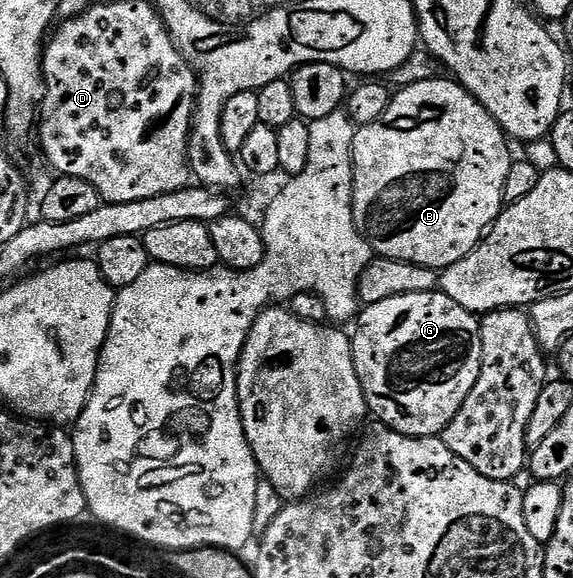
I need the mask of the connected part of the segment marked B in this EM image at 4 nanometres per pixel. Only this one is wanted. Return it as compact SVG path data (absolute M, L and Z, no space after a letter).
M452 78L419 81L398 92L379 121L356 128L353 220L380 258L407 261L440 273L471 254L501 214L501 190L515 155L509 152L510 140L491 113Z

